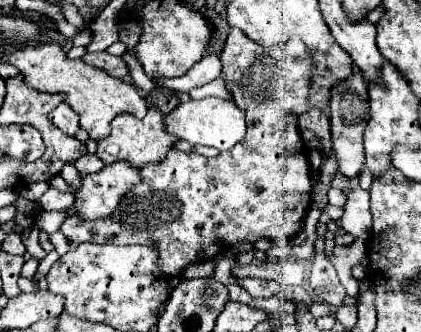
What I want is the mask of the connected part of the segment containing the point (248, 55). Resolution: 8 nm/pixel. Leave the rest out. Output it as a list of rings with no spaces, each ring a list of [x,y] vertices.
[[[231,28],[229,32],[229,38],[225,42],[225,48],[221,52],[221,62],[223,62],[223,68],[221,68],[221,78],[225,80],[229,92],[233,94],[233,102],[245,110],[247,114],[247,136],[237,144],[233,146],[231,150],[225,150],[221,152],[217,158],[195,158],[195,152],[187,154],[187,152],[181,152],[181,150],[175,150],[169,152],[169,156],[161,162],[161,164],[147,164],[143,170],[141,170],[141,182],[135,184],[121,200],[121,204],[115,208],[113,214],[109,214],[107,218],[103,220],[81,220],[79,216],[69,216],[63,226],[59,228],[59,232],[71,242],[71,244],[83,244],[83,242],[95,242],[95,244],[119,244],[119,246],[125,246],[125,244],[141,244],[141,246],[153,246],[157,252],[159,252],[159,260],[157,260],[157,266],[161,268],[161,272],[165,276],[179,276],[183,266],[191,264],[191,262],[205,262],[205,260],[211,260],[215,258],[217,254],[225,252],[229,246],[237,244],[237,242],[257,242],[259,238],[269,238],[269,240],[281,240],[281,238],[291,238],[295,236],[299,230],[301,230],[301,220],[311,204],[311,176],[309,176],[309,160],[307,160],[307,150],[305,150],[305,144],[301,140],[301,134],[299,134],[299,126],[297,126],[297,114],[303,114],[309,110],[309,104],[305,100],[305,96],[309,96],[309,76],[313,72],[313,66],[311,66],[311,60],[309,60],[309,52],[305,52],[303,44],[299,40],[291,40],[285,48],[273,48],[273,52],[265,52],[265,48],[261,48],[261,44],[249,40],[241,30],[237,28]]]

